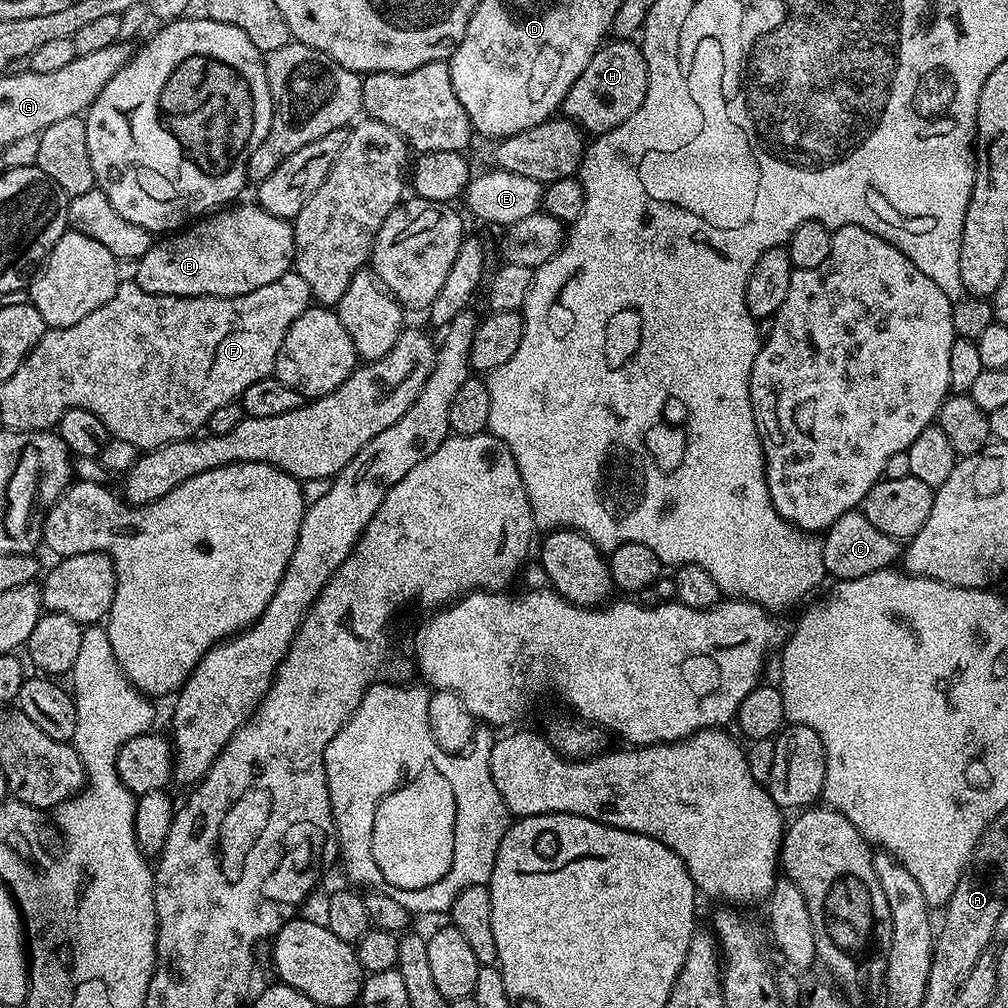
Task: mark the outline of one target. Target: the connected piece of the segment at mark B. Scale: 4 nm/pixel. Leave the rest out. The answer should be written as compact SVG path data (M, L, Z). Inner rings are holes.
M237 203L235 206L213 211L175 234L157 239L150 250L142 254L139 260L140 272L135 283L142 290L159 296L241 296L250 294L250 290L258 290L258 286L266 286L269 282L282 278L282 274L290 271L294 264L292 224L270 214L259 203L251 203Z

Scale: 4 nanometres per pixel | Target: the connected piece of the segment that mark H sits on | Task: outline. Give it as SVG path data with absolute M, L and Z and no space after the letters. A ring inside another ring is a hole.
M618 38L601 45L567 91L560 110L567 119L580 125L583 131L597 136L616 129L626 118L630 118L634 110L641 108L648 84L649 74L643 49L635 41Z

